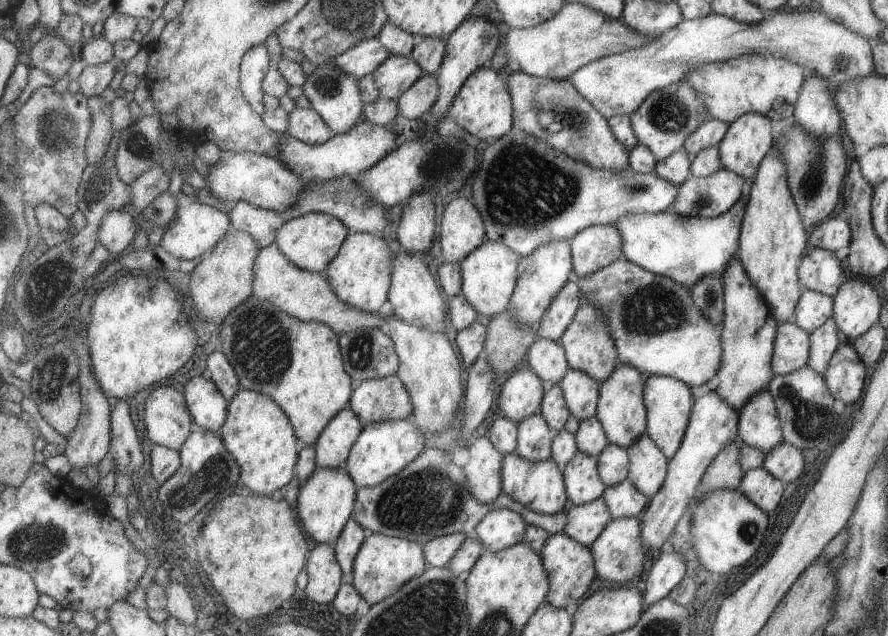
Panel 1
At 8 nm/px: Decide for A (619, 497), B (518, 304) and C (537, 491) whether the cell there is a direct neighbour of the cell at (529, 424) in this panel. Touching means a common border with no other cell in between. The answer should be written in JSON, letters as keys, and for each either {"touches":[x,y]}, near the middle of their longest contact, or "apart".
{"A":"apart","B":"apart","C":{"touches":[527,459]}}

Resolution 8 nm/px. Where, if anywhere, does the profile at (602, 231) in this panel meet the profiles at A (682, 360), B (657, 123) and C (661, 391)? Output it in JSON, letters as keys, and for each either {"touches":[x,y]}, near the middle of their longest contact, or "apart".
{"A":{"touches":[598,269]},"B":"apart","C":"apart"}

